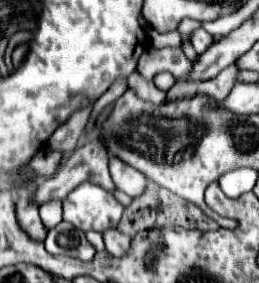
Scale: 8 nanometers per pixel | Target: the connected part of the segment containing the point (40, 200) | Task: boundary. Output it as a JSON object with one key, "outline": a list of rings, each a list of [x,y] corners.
{"outline":[[[86,142],[78,146],[60,166],[60,170],[46,178],[36,192],[32,194],[30,202],[42,206],[52,200],[64,200],[70,190],[80,186],[82,182],[92,182],[102,186],[108,192],[114,192],[116,186],[108,172],[108,152],[100,142]]]}

